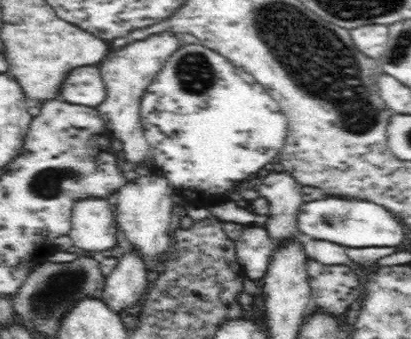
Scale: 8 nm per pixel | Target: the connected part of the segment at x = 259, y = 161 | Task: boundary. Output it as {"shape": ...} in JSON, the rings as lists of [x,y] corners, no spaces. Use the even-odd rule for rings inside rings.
{"shape":[[[189,44],[180,46],[168,60],[164,63],[162,70],[158,72],[153,82],[149,84],[148,90],[145,95],[141,98],[141,109],[140,118],[142,123],[142,132],[146,137],[147,143],[149,144],[149,151],[151,154],[152,168],[164,175],[168,179],[168,183],[172,184],[176,192],[182,194],[204,194],[206,198],[208,196],[226,196],[228,192],[232,192],[238,182],[242,180],[248,180],[250,174],[258,172],[260,168],[264,168],[268,162],[272,162],[282,146],[284,146],[284,140],[286,140],[286,134],[288,134],[288,122],[284,118],[284,114],[280,112],[280,106],[276,104],[273,96],[270,96],[266,92],[265,88],[262,88],[258,81],[254,79],[250,73],[244,72],[244,69],[235,67],[234,64],[230,63],[228,59],[224,58],[221,54],[210,48],[206,48],[200,44]]]}

